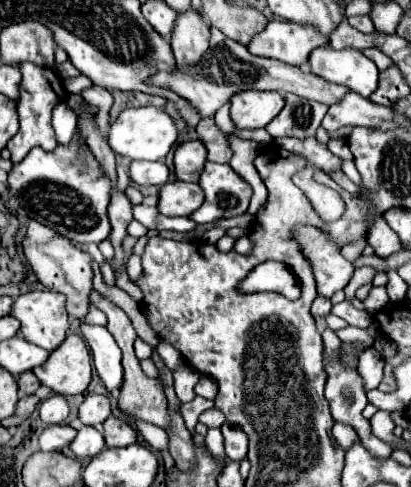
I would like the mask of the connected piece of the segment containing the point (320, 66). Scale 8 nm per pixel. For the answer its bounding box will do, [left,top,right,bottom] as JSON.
[310,46,378,96]

